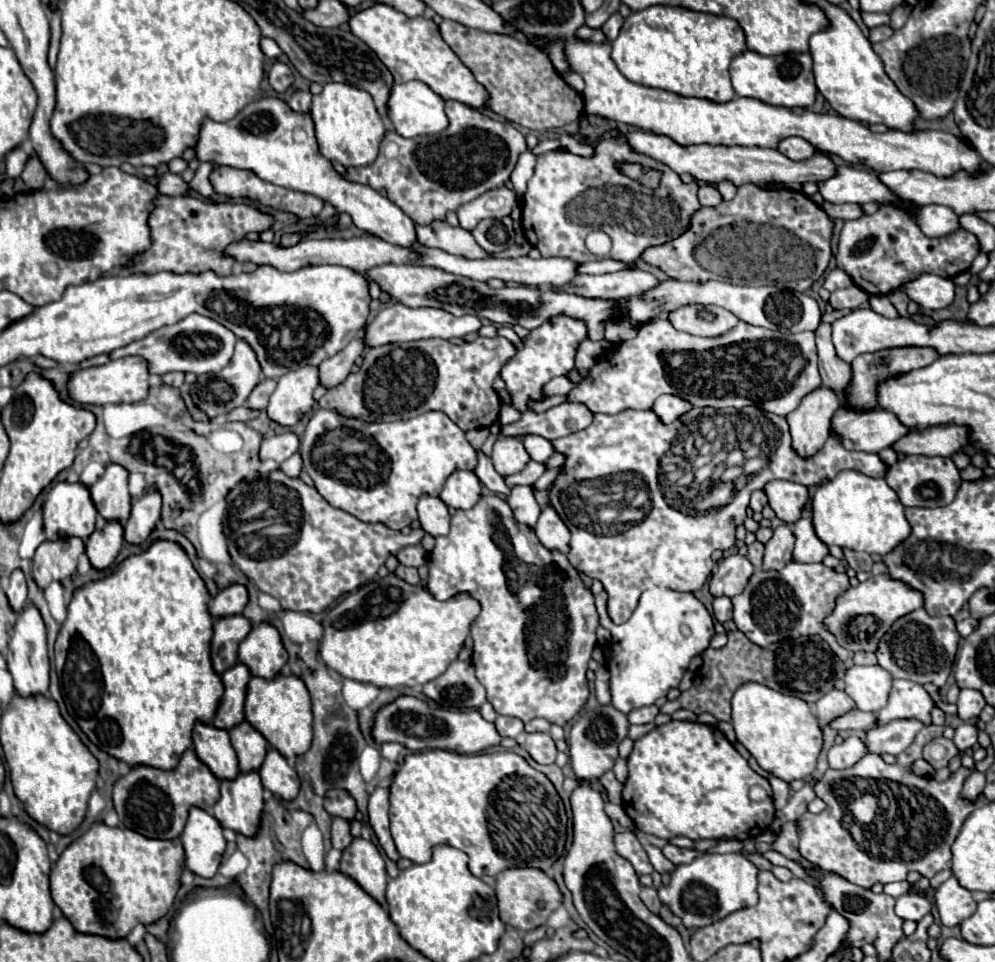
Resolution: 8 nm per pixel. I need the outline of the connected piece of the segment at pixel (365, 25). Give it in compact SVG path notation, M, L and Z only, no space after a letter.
M375 3L363 11L355 11L349 19L349 27L351 33L359 37L363 43L367 43L375 51L375 55L385 63L395 83L421 81L443 99L455 99L475 109L483 107L487 91L475 81L473 73L459 61L453 49L443 41L439 27L433 21L425 17L409 19L401 11L395 11L395 7Z

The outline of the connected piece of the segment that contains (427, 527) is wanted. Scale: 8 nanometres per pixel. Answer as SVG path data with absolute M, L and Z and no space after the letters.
M423 495L417 505L421 529L433 537L447 535L449 531L449 511L447 505L439 497Z

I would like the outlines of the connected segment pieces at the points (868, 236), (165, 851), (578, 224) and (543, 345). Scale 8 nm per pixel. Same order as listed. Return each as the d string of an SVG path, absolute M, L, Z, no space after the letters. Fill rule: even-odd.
M881 207L873 215L863 215L861 219L845 223L835 259L837 267L845 269L863 291L869 295L887 295L925 273L955 277L971 267L977 253L977 237L961 227L943 239L931 239L919 231L919 225L911 219L911 215L907 215L907 211L899 211L897 207Z
M95 823L53 865L51 897L75 931L125 939L135 925L151 925L169 913L181 887L183 865L179 839L147 839L131 829Z
M609 129L597 139L591 157L573 155L563 149L537 157L535 175L523 195L521 223L527 241L537 247L543 257L561 255L577 263L595 261L595 255L585 247L585 237L593 229L601 229L613 241L609 257L631 263L639 259L643 249L667 243L689 227L691 215L701 207L697 189L695 181L689 185L681 183L679 175L665 163L631 151L625 133ZM625 159L661 169L663 179L659 189L647 189L635 179L621 175L615 169L615 163Z
M555 317L543 323L539 329L533 329L523 341L525 347L511 361L507 361L501 369L501 377L507 383L507 389L513 395L513 407L521 413L527 411L529 399L541 399L541 387L559 375L565 375L575 365L575 349L587 337L587 329L583 321L575 321L569 317Z

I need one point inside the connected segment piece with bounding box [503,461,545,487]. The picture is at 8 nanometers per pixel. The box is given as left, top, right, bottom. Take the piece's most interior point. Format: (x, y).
(534, 470)

